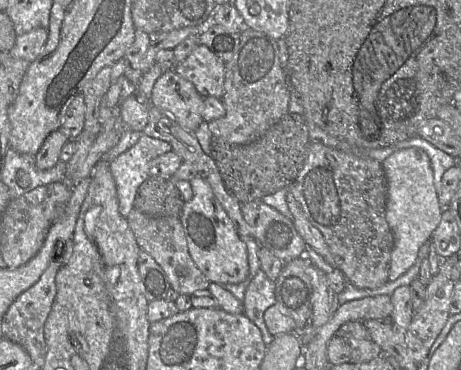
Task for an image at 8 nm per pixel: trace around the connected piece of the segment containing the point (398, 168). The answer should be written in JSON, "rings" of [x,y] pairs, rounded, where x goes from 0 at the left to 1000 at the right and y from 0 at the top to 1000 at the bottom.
{"rings":[[[909,400],[859,408],[829,438],[839,489],[837,597],[855,638],[842,759],[876,743],[900,711],[911,668],[933,651],[963,562],[952,549],[928,419]]]}

